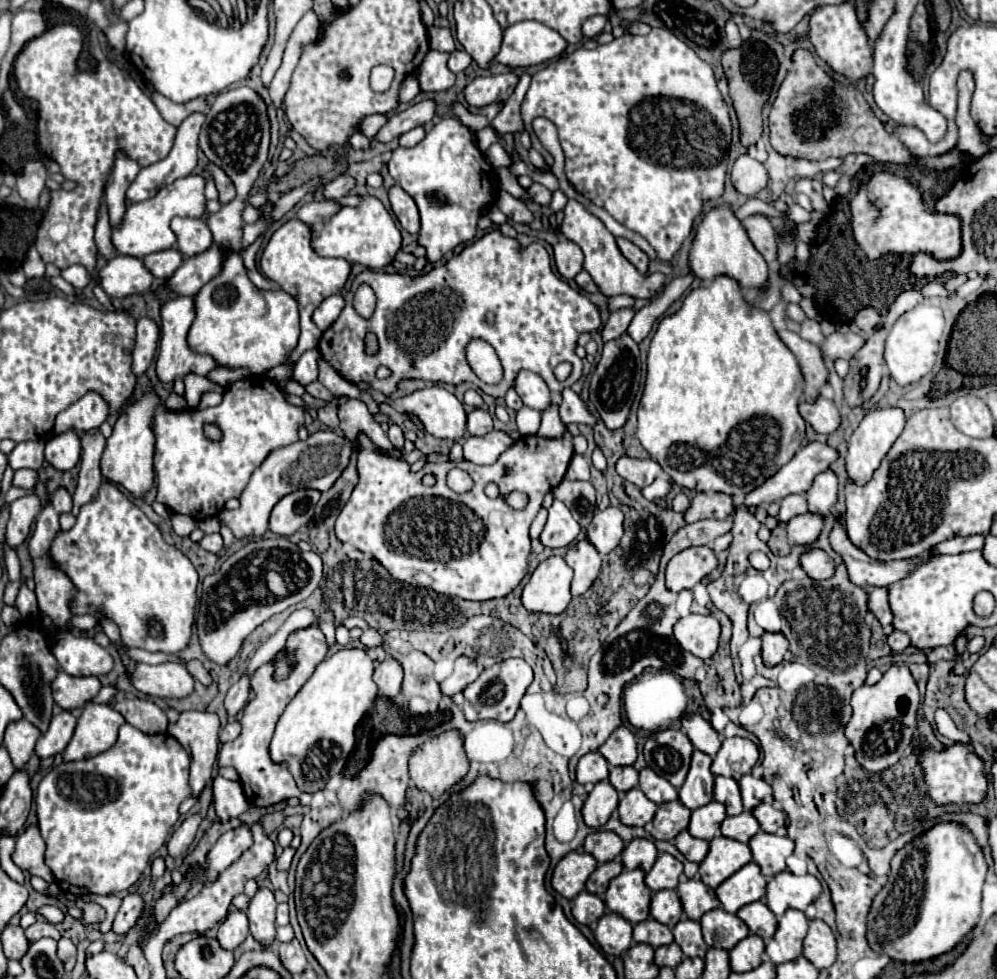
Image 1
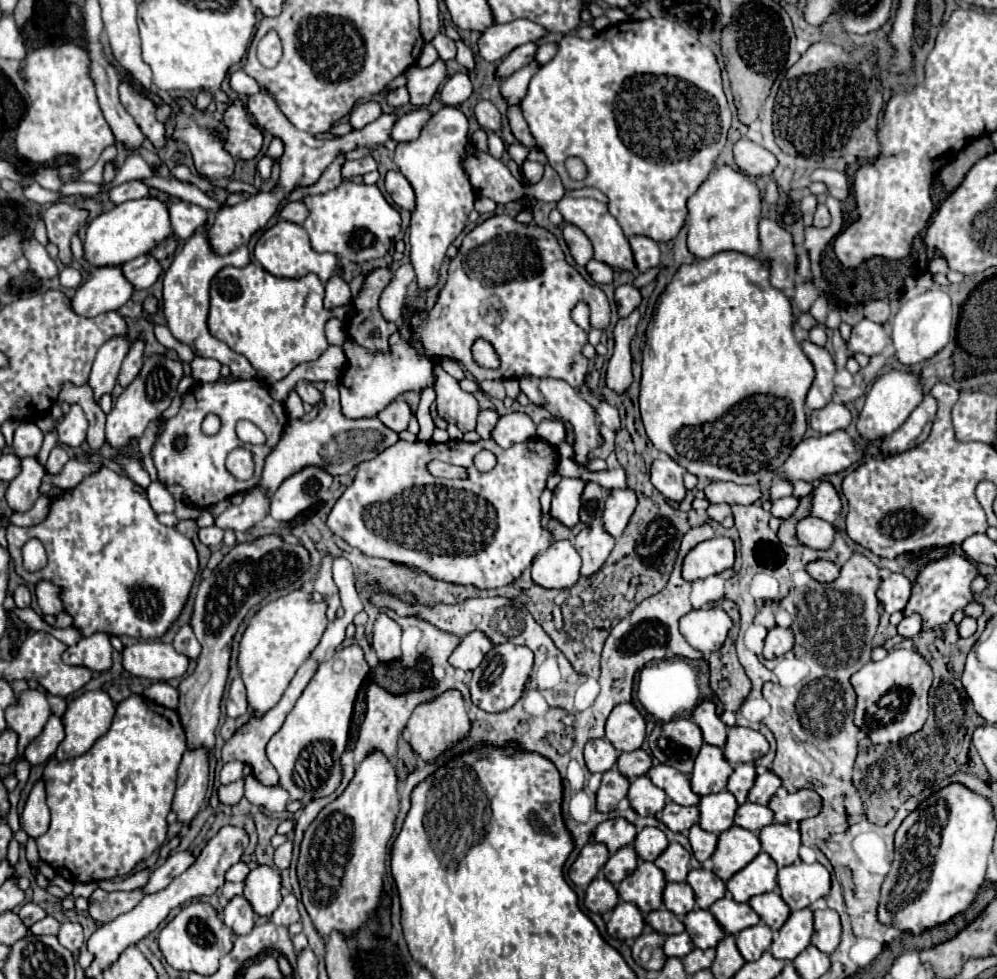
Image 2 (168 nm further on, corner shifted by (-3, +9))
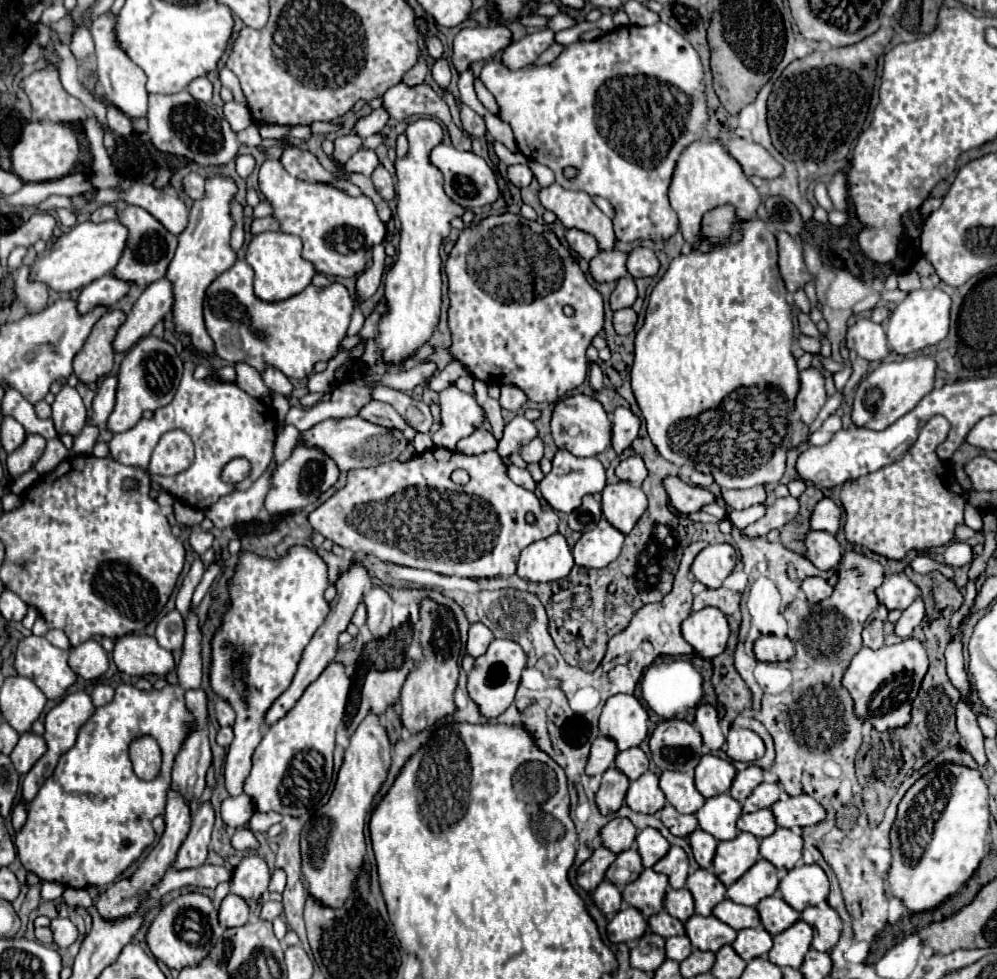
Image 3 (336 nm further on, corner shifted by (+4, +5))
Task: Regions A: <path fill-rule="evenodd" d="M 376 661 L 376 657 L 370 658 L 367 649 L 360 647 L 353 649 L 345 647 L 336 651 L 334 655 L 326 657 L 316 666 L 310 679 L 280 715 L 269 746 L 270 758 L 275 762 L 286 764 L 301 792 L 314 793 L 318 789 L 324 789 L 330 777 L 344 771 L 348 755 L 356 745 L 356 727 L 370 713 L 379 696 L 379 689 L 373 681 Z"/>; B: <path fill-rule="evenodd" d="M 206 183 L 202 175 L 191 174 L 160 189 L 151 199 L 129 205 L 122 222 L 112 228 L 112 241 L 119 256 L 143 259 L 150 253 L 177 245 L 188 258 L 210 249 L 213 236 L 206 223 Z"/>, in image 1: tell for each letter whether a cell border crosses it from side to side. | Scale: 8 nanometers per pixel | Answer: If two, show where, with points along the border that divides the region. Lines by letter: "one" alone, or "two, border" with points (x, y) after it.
A: one
B: two, border (205, 218), (175, 216), (171, 220), (169, 227), (175, 234), (176, 244)

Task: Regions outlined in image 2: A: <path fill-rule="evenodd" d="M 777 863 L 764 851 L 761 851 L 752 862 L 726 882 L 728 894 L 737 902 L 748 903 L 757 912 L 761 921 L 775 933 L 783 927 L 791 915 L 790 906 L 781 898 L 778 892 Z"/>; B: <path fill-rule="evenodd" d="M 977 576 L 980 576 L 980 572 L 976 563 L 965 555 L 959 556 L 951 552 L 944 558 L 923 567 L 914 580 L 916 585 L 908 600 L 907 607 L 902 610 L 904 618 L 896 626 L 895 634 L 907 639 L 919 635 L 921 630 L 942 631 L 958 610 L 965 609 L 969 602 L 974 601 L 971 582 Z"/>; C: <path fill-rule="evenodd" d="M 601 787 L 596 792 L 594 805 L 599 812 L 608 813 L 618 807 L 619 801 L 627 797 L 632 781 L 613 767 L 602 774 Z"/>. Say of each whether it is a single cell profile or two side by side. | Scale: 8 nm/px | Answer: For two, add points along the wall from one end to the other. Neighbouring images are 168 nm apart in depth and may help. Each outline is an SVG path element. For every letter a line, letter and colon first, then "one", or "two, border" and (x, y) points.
A: two, border (776, 890), (758, 893), (748, 903)
B: two, border (904, 616), (916, 612), (920, 616), (923, 629)
C: one

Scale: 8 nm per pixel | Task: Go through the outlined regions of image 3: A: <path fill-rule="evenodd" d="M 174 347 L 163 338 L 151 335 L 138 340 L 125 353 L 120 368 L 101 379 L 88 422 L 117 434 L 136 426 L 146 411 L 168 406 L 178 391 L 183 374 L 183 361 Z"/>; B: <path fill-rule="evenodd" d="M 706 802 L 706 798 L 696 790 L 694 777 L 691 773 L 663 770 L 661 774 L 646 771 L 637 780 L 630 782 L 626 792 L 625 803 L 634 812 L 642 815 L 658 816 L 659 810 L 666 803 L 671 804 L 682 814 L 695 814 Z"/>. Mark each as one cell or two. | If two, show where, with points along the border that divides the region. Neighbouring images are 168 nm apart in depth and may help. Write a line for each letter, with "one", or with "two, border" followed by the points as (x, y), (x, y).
A: two, border (116, 371), (117, 388), (115, 390), (115, 402), (107, 416), (105, 427)
B: two, border (659, 775), (658, 785), (667, 802)

